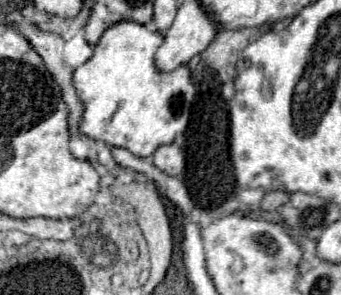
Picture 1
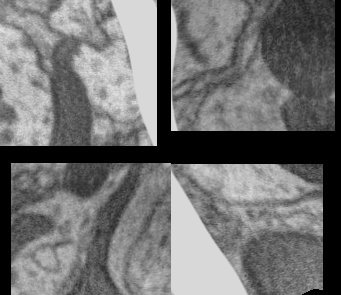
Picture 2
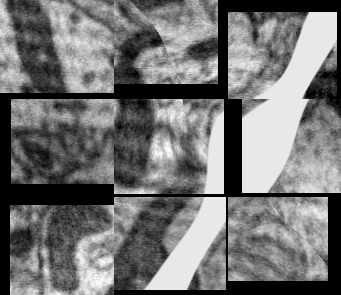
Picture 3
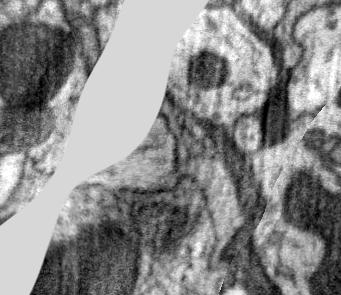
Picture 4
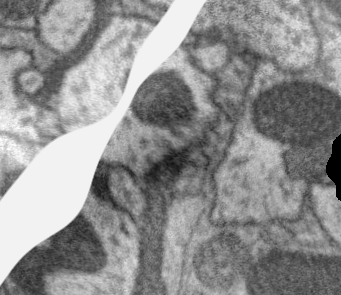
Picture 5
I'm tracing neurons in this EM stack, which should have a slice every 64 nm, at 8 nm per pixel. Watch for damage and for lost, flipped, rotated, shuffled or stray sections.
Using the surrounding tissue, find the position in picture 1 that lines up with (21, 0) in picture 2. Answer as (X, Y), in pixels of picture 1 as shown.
(249, 13)

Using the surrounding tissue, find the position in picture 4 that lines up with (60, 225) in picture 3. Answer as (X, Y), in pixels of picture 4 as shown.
(340, 229)

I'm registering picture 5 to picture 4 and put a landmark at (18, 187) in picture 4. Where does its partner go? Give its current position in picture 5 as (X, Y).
(331, 236)

